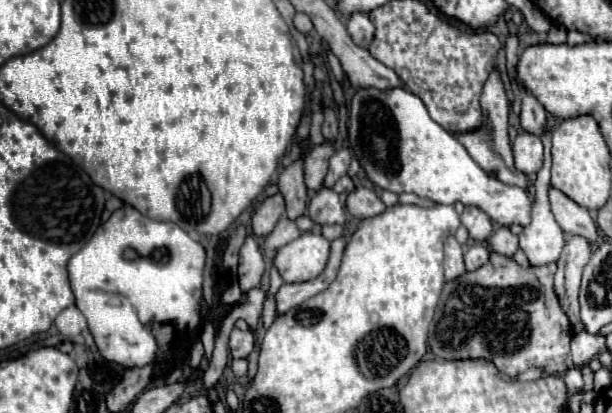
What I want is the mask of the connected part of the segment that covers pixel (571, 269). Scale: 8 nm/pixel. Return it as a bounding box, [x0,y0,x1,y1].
[555,235,591,331]

